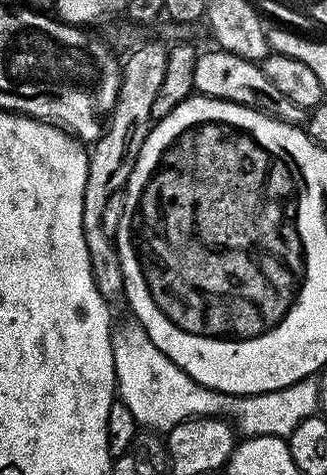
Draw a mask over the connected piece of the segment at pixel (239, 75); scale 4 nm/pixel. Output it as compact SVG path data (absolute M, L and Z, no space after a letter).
M210 47L210 52L202 51L195 62L194 89L202 96L214 96L217 100L230 100L248 108L258 108L276 120L286 120L288 124L304 125L307 120L306 109L295 106L287 94L282 94L271 83L271 78L261 69L260 63L239 58L239 54L225 52L222 48Z

